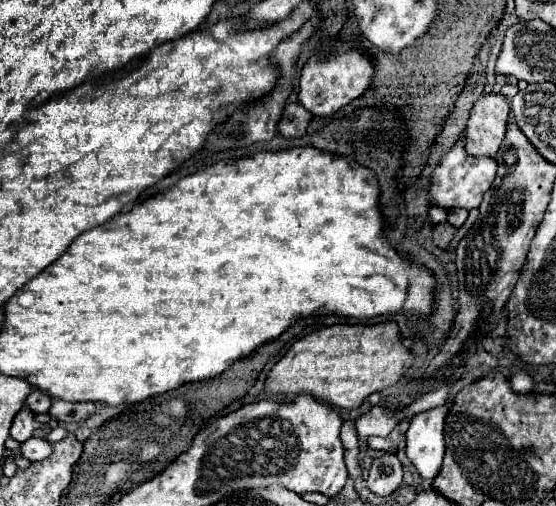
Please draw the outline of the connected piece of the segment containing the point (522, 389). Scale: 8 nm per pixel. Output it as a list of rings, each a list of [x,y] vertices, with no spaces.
[[[517,372],[517,374],[513,374],[513,378],[511,378],[511,388],[513,388],[515,392],[519,392],[519,394],[527,394],[527,392],[533,388],[533,380],[531,380],[529,374],[525,374],[525,372]]]

